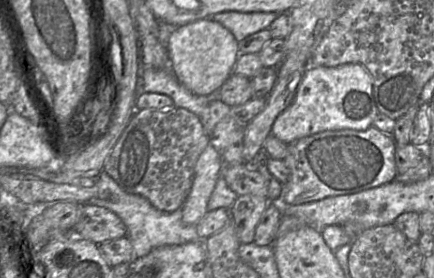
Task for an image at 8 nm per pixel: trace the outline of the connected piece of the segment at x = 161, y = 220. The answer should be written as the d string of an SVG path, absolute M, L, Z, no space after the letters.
M103 170L98 175L100 180L107 184L107 189L111 193L111 200L92 198L88 203L109 209L123 221L127 228L127 237L131 241L135 259L147 255L158 247L182 245L201 240L197 234L196 225L189 225L183 222L181 208L171 213L160 211L146 198L125 192Z

